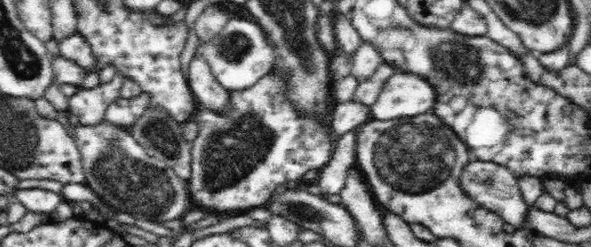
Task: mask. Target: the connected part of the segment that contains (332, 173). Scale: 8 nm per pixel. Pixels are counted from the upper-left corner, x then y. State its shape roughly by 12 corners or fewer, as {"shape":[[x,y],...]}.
{"shape":[[360,125],[339,136],[332,158],[319,170],[323,195],[341,194],[357,162]]}

